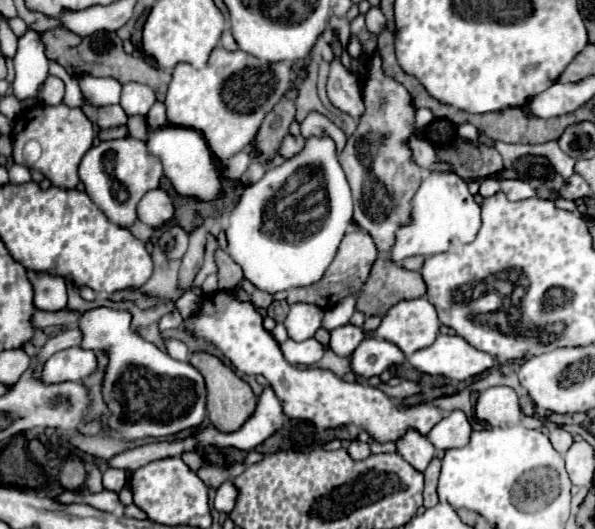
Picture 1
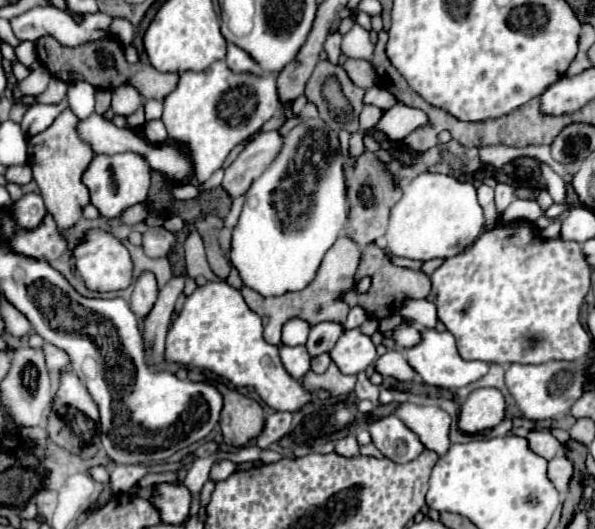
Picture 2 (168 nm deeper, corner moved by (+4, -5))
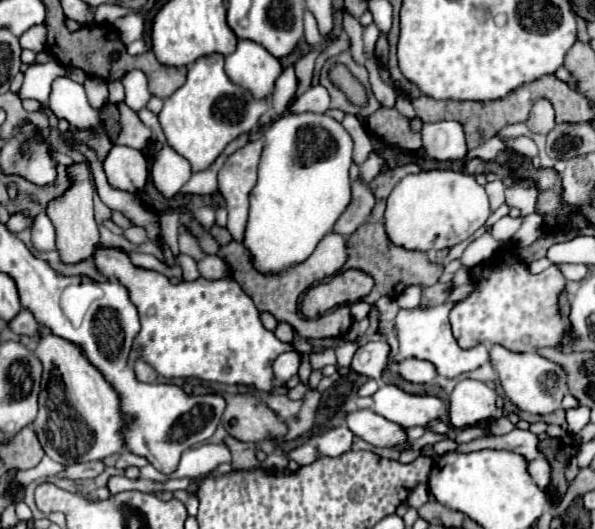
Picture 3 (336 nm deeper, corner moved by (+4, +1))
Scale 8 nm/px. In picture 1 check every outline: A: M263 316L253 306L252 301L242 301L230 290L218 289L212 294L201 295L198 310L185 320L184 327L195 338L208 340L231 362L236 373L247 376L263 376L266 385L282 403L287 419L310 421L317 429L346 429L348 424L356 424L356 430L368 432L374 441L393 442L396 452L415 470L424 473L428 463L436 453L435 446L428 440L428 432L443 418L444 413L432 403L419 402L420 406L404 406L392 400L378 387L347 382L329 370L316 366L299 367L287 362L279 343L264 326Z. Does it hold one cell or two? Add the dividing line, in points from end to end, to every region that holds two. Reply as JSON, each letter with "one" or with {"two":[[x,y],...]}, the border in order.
{"A":{"two":[[426,436],[413,427],[409,427],[393,443]]}}

